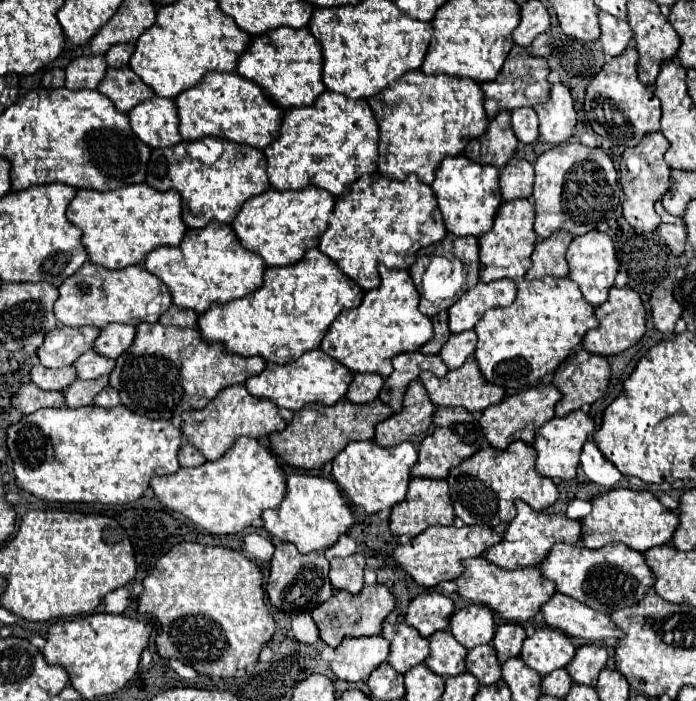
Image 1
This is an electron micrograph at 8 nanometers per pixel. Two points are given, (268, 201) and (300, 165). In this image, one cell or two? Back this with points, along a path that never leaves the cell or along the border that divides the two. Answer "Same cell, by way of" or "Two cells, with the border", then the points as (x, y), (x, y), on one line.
Two cells, with the border (270, 187), (280, 191), (295, 191), (302, 190), (307, 186), (317, 186), (317, 188), (327, 190), (335, 198)

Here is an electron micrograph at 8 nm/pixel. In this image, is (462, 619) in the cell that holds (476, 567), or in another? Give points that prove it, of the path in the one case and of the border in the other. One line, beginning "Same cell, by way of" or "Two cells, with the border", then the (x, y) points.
Two cells, with the border (472, 603), (479, 606), (488, 606), (495, 613), (496, 616)

